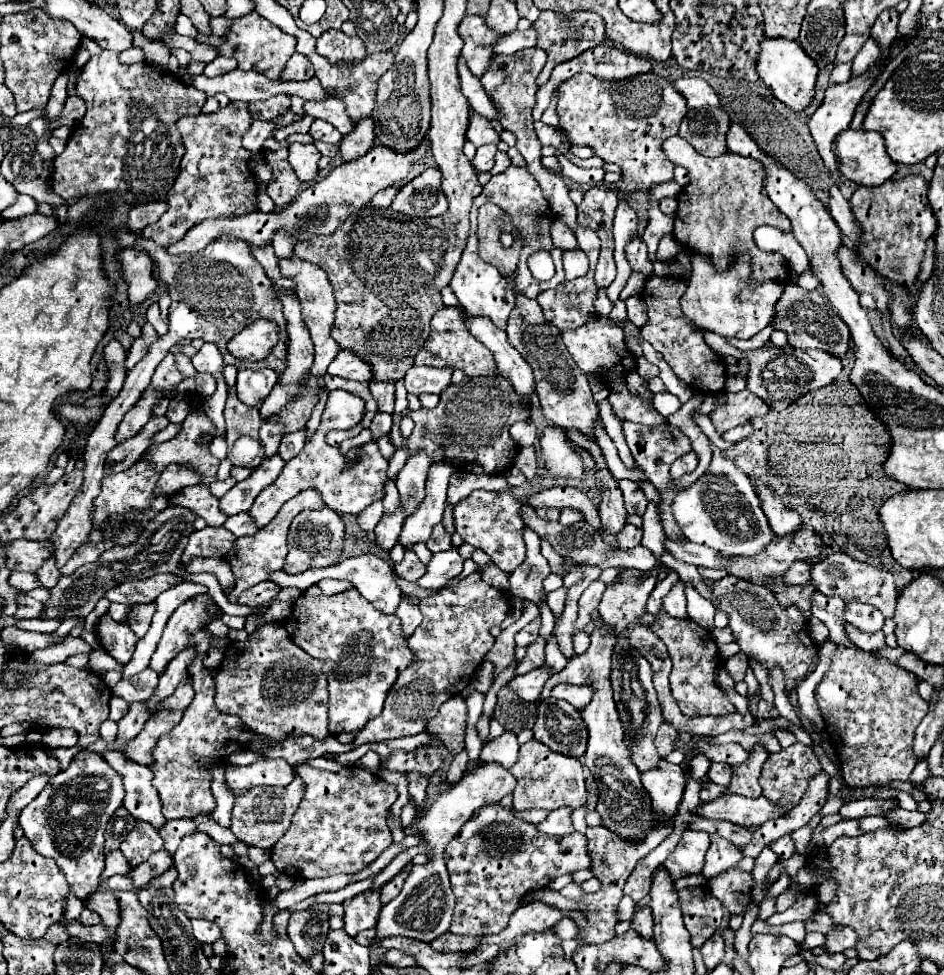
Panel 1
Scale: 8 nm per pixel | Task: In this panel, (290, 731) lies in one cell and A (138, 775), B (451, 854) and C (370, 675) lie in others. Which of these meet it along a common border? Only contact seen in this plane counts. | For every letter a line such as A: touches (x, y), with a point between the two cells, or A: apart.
A: apart
B: apart
C: touches (323, 670)

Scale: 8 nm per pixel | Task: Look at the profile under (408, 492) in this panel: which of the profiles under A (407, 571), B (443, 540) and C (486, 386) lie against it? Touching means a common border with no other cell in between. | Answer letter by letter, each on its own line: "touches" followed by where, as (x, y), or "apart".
A: apart
B: apart
C: touches (421, 449)

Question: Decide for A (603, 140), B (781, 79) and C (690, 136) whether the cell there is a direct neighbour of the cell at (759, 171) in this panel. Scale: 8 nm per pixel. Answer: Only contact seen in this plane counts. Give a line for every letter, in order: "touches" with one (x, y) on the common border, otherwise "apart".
A: touches (663, 150)
B: apart
C: touches (698, 151)

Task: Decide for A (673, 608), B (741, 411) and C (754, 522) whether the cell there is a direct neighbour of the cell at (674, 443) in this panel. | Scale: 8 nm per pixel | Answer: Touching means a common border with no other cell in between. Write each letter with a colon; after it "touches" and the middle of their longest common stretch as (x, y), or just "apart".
A: apart
B: apart
C: touches (675, 518)

